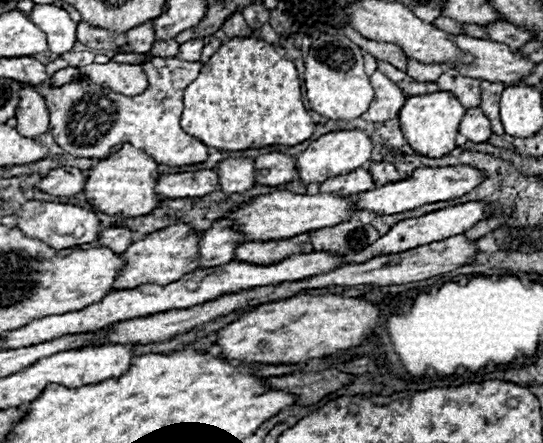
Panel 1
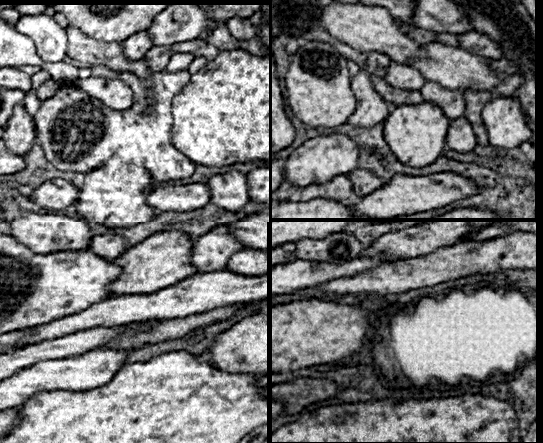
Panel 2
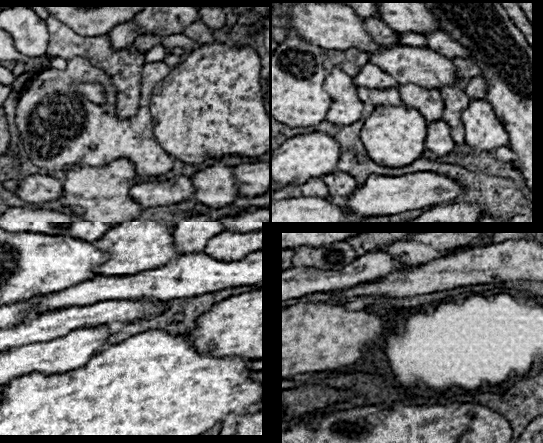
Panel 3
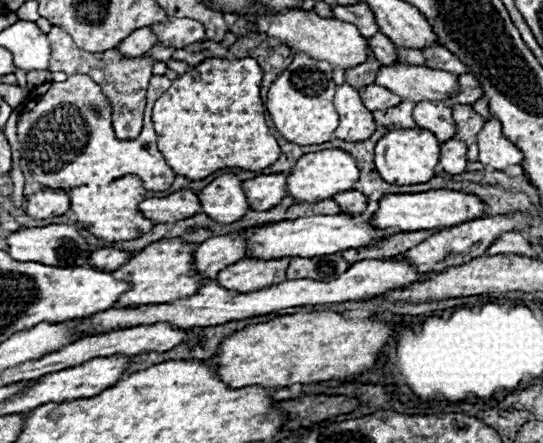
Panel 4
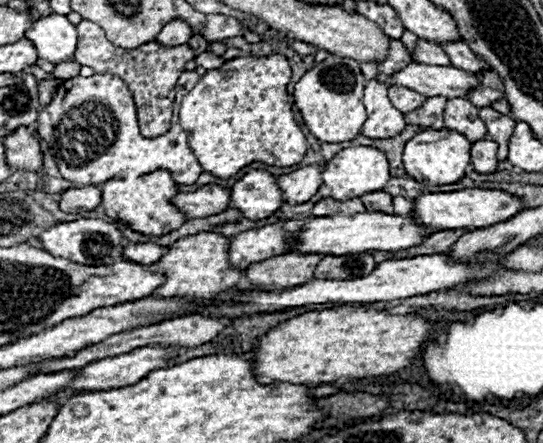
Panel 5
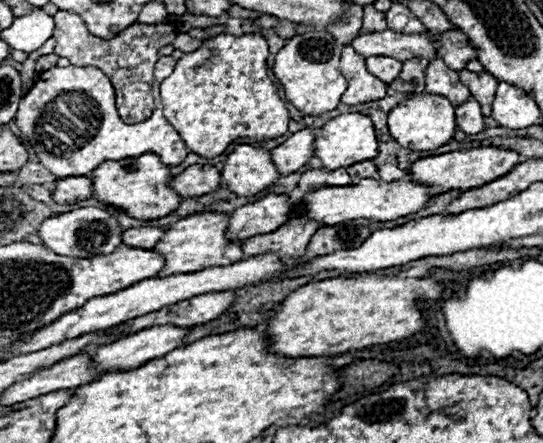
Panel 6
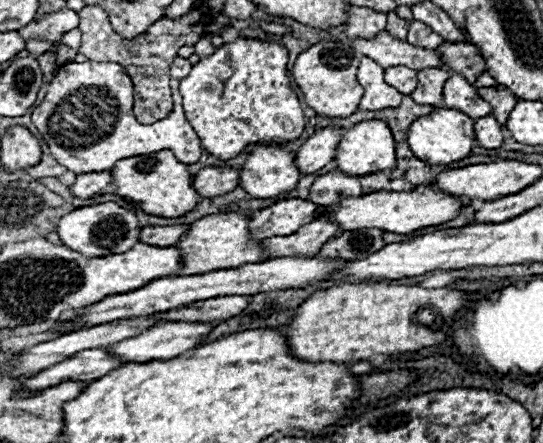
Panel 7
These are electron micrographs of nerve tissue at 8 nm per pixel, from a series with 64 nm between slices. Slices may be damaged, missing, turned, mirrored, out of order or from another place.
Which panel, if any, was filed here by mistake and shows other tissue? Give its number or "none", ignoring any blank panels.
none

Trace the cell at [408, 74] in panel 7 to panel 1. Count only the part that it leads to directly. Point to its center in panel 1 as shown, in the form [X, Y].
[423, 72]

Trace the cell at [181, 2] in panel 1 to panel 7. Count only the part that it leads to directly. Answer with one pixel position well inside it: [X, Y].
[236, 7]

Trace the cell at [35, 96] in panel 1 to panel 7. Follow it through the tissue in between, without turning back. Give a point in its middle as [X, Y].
[20, 151]

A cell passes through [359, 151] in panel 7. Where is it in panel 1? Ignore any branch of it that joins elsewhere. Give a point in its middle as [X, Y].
[342, 152]

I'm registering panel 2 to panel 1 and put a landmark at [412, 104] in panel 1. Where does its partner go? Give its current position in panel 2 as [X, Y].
[393, 115]

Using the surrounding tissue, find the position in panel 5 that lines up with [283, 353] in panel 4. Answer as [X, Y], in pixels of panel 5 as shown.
[307, 352]

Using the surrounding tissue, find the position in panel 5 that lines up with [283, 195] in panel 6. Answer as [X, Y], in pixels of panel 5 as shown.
[296, 219]

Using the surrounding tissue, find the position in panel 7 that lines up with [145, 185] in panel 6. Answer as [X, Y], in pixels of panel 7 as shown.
[158, 185]

